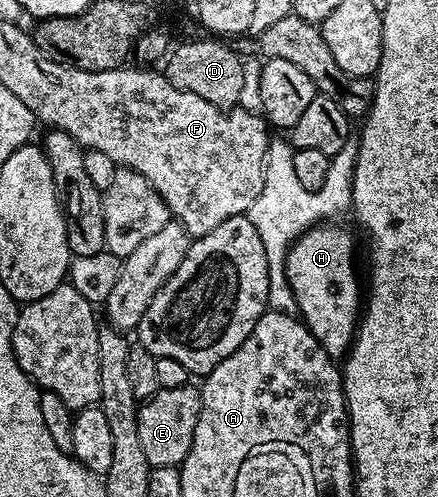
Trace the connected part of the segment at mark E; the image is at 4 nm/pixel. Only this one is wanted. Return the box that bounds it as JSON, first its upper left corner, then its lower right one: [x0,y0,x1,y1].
[139,382,201,468]

